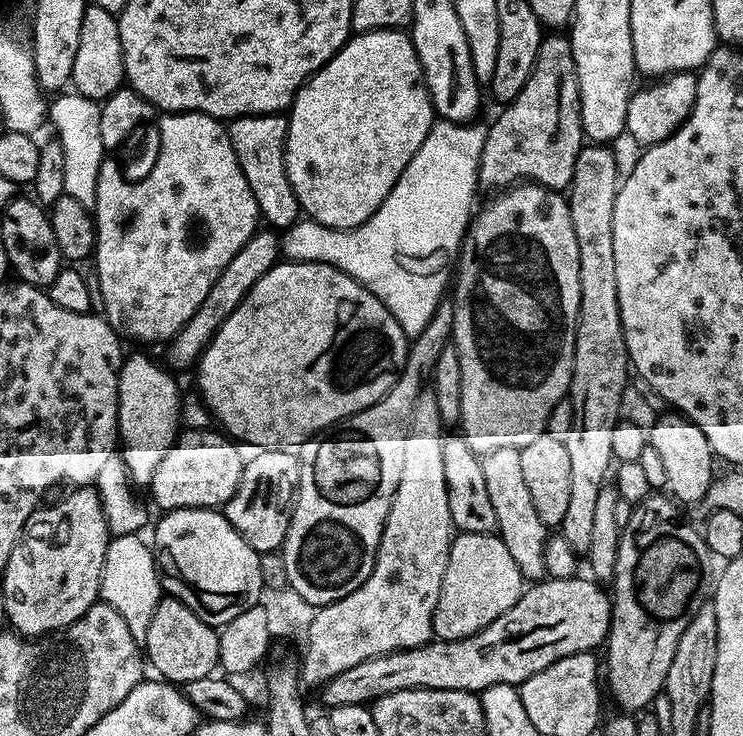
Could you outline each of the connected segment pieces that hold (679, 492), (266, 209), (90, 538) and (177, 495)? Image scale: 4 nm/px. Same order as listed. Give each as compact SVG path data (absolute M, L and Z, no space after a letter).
M671 415L657 419L647 429L646 440L649 445L658 450L658 455L662 458L668 482L667 489L672 490L673 498L681 500L684 504L696 504L707 497L708 489L714 483L714 475L712 476L714 453L712 447L706 442L706 434L702 434L702 430L698 430L696 424L683 415Z
M287 115L238 116L227 125L227 130L230 146L234 146L234 154L238 158L238 166L242 166L246 182L250 182L250 194L254 194L261 221L276 230L291 228L301 219L302 209L286 174L284 141L288 139Z
M80 486L74 491L54 510L56 528L46 529L44 536L21 536L2 570L4 612L9 625L25 638L47 637L70 626L100 596L110 533L95 489Z
M219 431L216 432L188 432L185 436L183 433L162 458L162 462L154 470L150 481L152 500L160 507L160 510L207 508L227 504L242 478L246 460L245 457L240 457L240 452L236 449L239 447L227 435L221 434Z

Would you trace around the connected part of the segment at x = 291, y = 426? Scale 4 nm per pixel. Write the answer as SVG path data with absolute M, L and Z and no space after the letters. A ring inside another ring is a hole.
M288 260L277 262L266 274L262 274L262 278L258 278L258 282L254 282L244 301L234 310L234 314L230 314L230 318L226 318L226 322L222 322L210 343L204 347L204 353L200 355L194 373L196 372L196 384L200 387L200 396L204 399L205 406L212 411L213 418L221 424L219 427L229 437L236 442L245 440L246 443L253 444L256 450L271 450L287 445L287 440L293 444L292 446L299 446L321 430L331 429L355 412L383 400L392 391L396 377L408 363L409 343L409 337L405 336L402 326L398 326L394 314L390 314L383 302L374 294L370 294L370 290L366 290L354 278L329 264Z

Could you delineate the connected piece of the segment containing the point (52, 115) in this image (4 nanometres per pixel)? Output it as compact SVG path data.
M64 92L57 95L49 103L49 123L56 130L56 140L62 146L65 155L65 195L74 197L89 208L96 202L97 176L105 158L106 150L102 146L102 136L99 129L101 122L100 104L92 99L74 92Z

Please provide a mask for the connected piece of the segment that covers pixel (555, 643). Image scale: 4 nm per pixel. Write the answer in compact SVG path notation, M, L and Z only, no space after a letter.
M577 574L570 578L553 580L545 578L532 582L524 589L524 593L490 626L478 630L478 634L467 636L461 640L437 640L418 646L404 648L401 652L387 652L374 658L366 658L366 662L358 662L358 666L350 666L350 670L342 670L342 674L334 674L319 689L320 700L325 709L334 706L354 706L355 704L371 705L372 701L386 694L394 694L398 690L411 688L433 688L434 690L462 690L463 692L481 693L490 686L499 684L523 684L526 678L538 674L538 670L546 670L554 662L579 652L592 652L603 645L612 629L612 601L609 593L604 593L595 579L583 580Z

